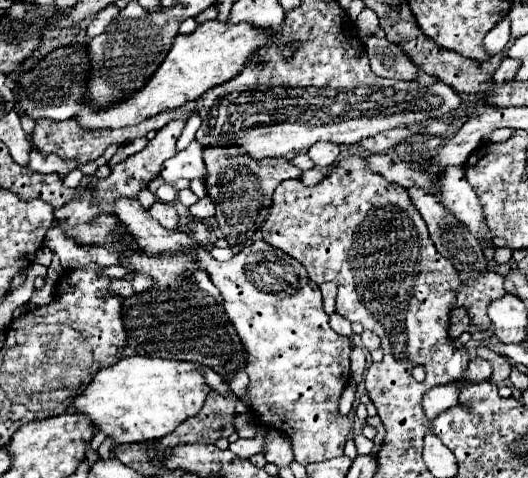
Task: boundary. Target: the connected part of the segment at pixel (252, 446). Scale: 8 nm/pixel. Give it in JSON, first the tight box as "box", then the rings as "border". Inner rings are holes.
{"box":[229,429,267,459],"border":[[[259,429],[259,435],[253,439],[237,439],[229,445],[229,451],[233,451],[241,459],[249,459],[251,455],[263,451],[263,435],[265,433],[267,433],[267,429]]]}

